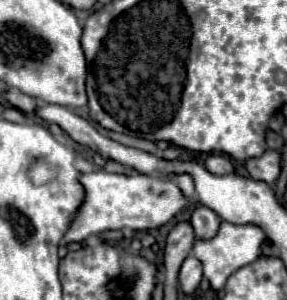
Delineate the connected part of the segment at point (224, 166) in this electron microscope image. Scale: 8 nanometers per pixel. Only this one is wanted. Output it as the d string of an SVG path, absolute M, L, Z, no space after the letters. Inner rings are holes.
M212 154L212 156L206 158L204 164L206 164L206 170L212 172L212 174L216 174L216 176L228 176L228 174L234 172L232 160L228 156L216 156L216 154Z

